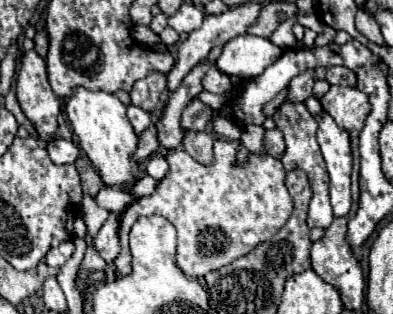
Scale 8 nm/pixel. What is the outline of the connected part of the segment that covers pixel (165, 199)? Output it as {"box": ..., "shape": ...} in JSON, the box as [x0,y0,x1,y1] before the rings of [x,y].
{"box":[114,138,292,278],"shape":[[[216,138],[214,140],[214,160],[212,164],[200,164],[196,162],[186,150],[176,148],[170,150],[166,154],[166,162],[170,166],[168,174],[158,182],[156,190],[150,196],[138,198],[134,200],[130,206],[126,206],[126,210],[120,214],[120,254],[114,260],[114,266],[118,270],[118,274],[128,274],[130,272],[130,248],[128,248],[128,232],[132,228],[132,224],[140,218],[140,216],[150,216],[150,214],[160,214],[166,216],[174,228],[178,230],[178,254],[176,254],[176,264],[180,266],[180,270],[190,276],[190,278],[202,278],[212,270],[218,270],[222,266],[228,266],[230,262],[234,262],[236,258],[248,254],[252,248],[256,248],[258,244],[270,240],[290,218],[292,214],[292,196],[284,184],[284,168],[280,164],[280,160],[268,156],[268,154],[254,154],[250,152],[244,164],[236,162],[236,152],[240,148],[240,142],[232,142],[232,140],[222,140]]]}

